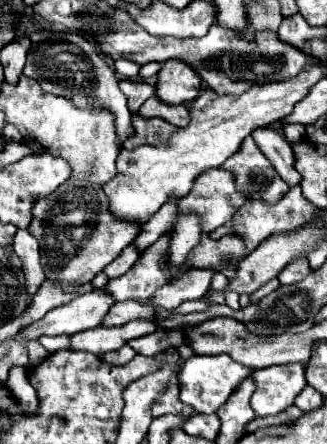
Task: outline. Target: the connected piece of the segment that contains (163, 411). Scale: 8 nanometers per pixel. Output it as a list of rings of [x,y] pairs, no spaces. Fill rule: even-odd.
[[[177,375],[169,379],[169,387],[165,389],[165,395],[157,397],[157,403],[153,403],[153,417],[163,417],[163,415],[181,415],[183,419],[189,419],[195,415],[193,407],[185,407],[179,399],[179,387],[177,387]]]

